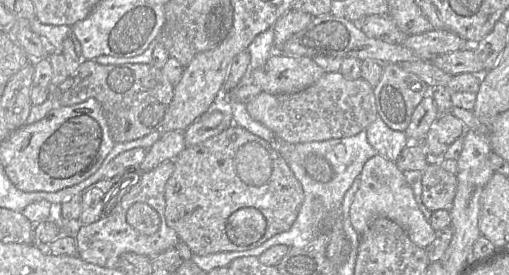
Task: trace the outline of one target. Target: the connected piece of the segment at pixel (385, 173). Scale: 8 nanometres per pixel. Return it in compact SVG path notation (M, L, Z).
M377 153L365 163L359 178L360 187L350 207L350 221L359 235L364 233L374 218L385 217L400 225L410 240L421 248L426 248L434 240L436 230L419 209L412 187L395 162Z

